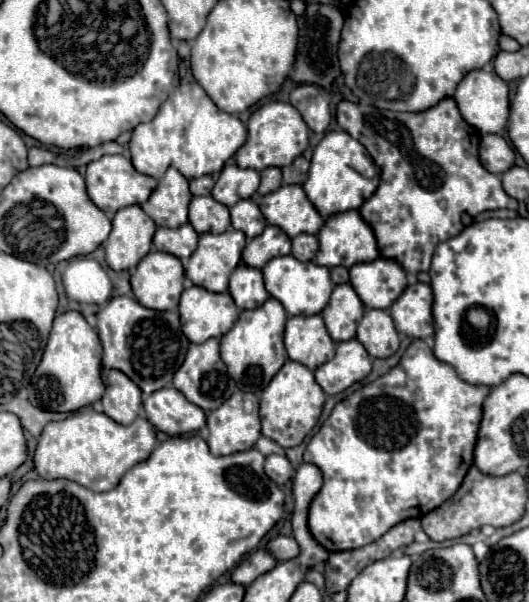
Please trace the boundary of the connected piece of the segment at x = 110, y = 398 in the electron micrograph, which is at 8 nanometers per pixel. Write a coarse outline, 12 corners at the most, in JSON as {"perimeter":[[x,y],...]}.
{"perimeter":[[108,370],[104,414],[130,424],[142,414],[142,390]]}

